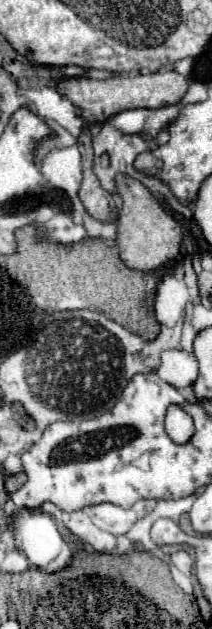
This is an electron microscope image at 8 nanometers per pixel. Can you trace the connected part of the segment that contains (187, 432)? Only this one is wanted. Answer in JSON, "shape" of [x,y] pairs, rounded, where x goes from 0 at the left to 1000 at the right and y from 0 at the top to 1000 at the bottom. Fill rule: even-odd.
{"shape":[[[811,644],[783,657],[783,688],[821,704],[887,704],[915,692],[906,663],[840,644]]]}

